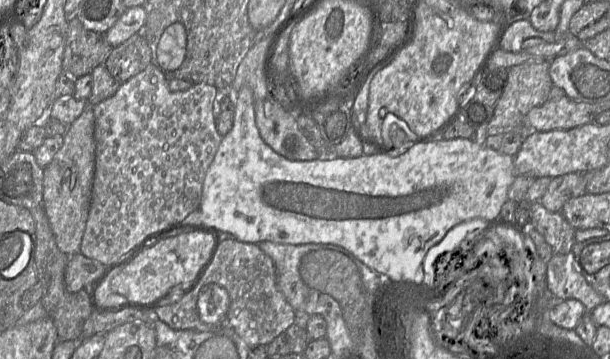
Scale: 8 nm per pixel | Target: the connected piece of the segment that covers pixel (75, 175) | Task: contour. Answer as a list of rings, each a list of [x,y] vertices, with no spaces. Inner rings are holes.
[[[88,105],[82,114],[68,126],[64,142],[52,161],[44,167],[42,206],[48,218],[56,244],[60,251],[70,256],[78,253],[90,210],[92,184],[95,173],[95,118],[93,105]]]

